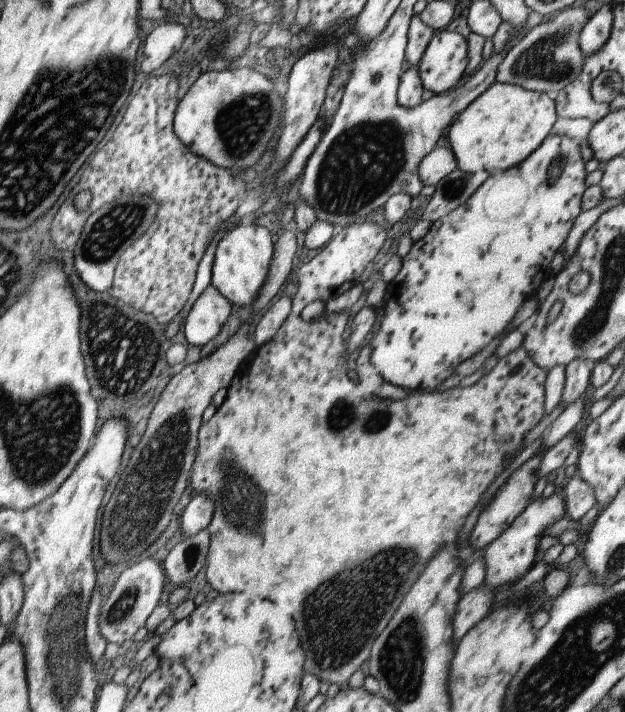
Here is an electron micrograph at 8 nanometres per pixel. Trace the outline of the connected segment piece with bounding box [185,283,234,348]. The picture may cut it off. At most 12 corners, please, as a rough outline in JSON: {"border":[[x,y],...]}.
{"border":[[210,283],[186,317],[199,348],[221,332],[232,303]]}

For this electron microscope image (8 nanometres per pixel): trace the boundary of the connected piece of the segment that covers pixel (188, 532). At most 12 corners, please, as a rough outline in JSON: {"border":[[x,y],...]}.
{"border":[[196,494],[181,518],[184,538],[209,527],[215,500]]}

